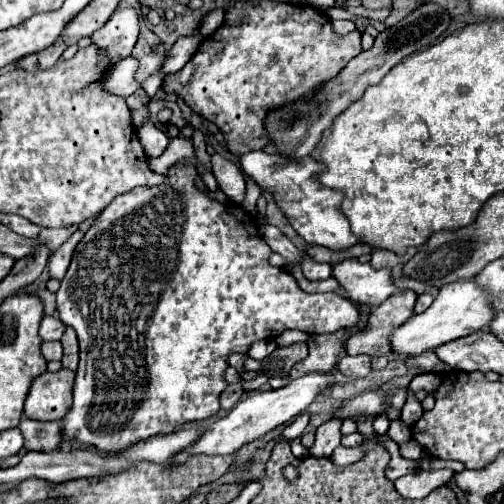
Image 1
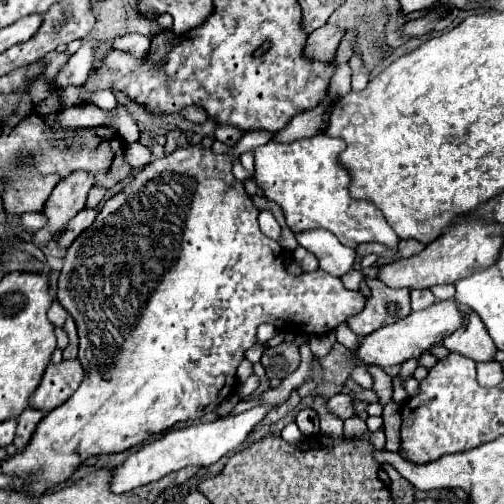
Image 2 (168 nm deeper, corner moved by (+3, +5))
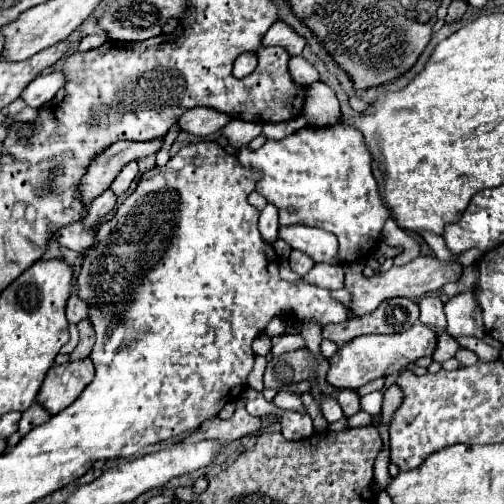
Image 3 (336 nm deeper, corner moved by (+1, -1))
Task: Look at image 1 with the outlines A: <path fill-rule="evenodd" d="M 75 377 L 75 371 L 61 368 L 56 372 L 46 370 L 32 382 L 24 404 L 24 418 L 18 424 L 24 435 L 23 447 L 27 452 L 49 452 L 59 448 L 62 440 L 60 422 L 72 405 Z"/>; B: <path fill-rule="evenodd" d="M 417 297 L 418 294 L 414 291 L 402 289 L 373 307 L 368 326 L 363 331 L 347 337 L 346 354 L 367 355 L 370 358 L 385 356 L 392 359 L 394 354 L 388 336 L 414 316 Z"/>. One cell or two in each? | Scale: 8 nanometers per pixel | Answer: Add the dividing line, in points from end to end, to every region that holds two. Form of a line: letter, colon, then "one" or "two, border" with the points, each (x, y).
A: two, border (24, 417), (44, 421), (56, 420), (59, 422)
B: one

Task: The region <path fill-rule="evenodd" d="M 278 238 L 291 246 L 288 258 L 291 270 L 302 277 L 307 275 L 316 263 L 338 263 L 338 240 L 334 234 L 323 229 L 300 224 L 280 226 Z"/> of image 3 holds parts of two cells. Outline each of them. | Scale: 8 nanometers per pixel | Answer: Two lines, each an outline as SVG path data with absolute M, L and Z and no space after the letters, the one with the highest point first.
M300 224L280 226L278 238L284 240L292 249L307 254L315 263L338 263L338 240L334 234L323 229Z
M291 249L291 254L288 258L291 270L294 273L300 274L302 277L310 272L315 266L314 260L299 250Z

